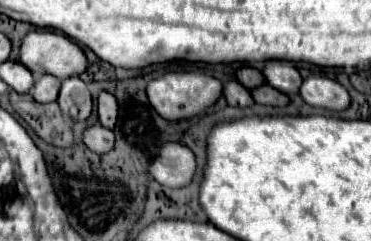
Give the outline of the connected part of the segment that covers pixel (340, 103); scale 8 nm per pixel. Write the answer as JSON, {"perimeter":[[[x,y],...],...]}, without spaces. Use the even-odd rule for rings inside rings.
{"perimeter":[[[324,75],[308,77],[300,87],[300,95],[308,105],[328,111],[344,111],[350,107],[348,91],[338,81]]]}

